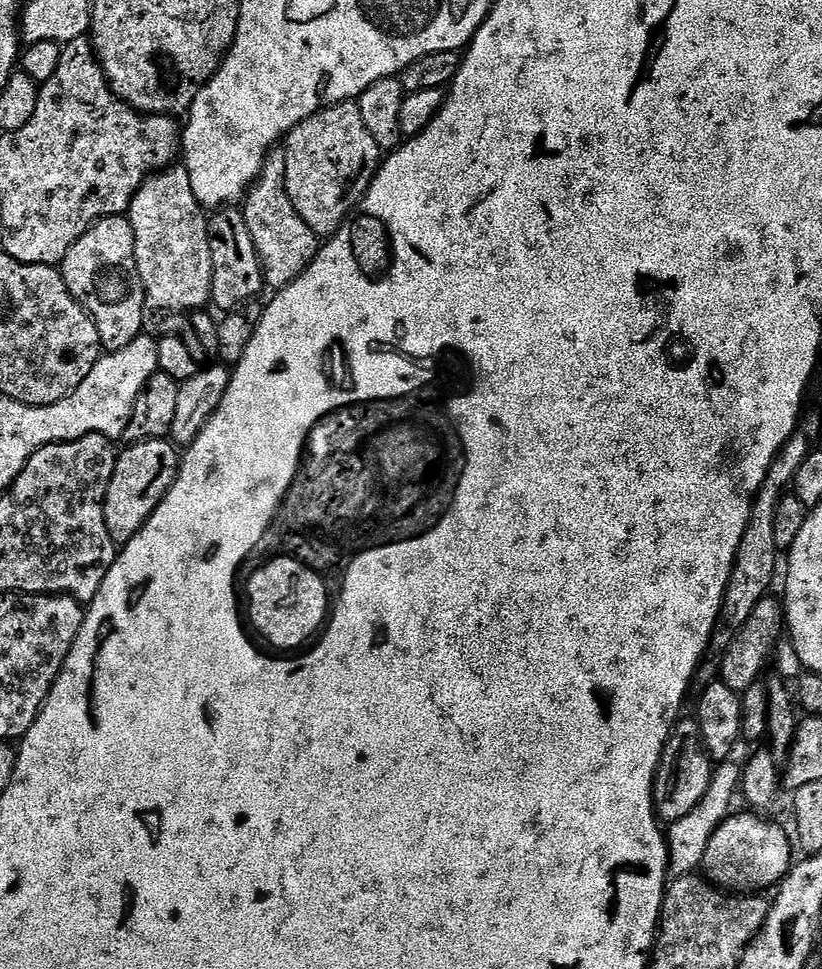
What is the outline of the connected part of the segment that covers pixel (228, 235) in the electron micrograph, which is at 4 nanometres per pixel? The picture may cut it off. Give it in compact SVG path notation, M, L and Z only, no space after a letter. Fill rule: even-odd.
M220 210L216 217L208 220L208 242L212 255L212 298L211 303L228 314L239 309L239 304L252 300L260 291L265 291L264 272L260 269L260 260L256 256L254 244L250 238L248 222L243 211Z

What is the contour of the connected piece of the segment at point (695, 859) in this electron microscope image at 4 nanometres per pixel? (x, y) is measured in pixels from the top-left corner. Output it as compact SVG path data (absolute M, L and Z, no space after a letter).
M721 763L713 771L710 790L702 798L702 802L698 802L698 806L694 806L694 810L690 810L690 814L686 814L686 818L678 818L667 825L669 877L693 875L703 865L706 846L710 846L710 838L714 834L714 830L718 830L721 822L728 819L733 811L732 799L735 796L737 798L738 789L741 787L742 768L739 763L737 765L732 763Z

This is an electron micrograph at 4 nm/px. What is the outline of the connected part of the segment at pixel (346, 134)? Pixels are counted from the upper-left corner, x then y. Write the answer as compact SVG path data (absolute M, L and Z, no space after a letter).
M359 103L334 104L316 112L288 133L283 148L286 198L317 238L331 237L360 203L382 163L382 149L370 138Z

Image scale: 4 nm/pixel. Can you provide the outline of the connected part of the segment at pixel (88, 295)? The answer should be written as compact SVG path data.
M123 215L108 216L105 220L97 220L81 240L74 242L74 246L62 262L62 275L68 287L68 292L92 317L94 326L98 326L101 349L109 352L122 350L122 346L130 346L130 342L134 342L134 338L145 331L146 301L144 290L141 288L136 275L132 227Z

